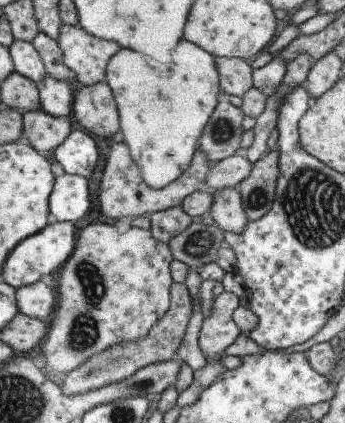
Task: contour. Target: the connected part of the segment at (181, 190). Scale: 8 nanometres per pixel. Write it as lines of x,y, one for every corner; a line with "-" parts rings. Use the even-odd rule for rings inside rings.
116,142
110,145
110,150
106,154
104,160
104,168
102,168
102,176
98,184
98,206
100,212
106,218
116,220
120,216
143,216
143,214
152,214
158,211
165,211
172,207
178,207
179,204
194,191
202,190
204,188
205,178
210,170
209,160
202,152
202,149
194,149
192,160
188,168
175,178
170,184
162,188
153,189
147,187
143,181
141,170
137,164
132,162
128,148
124,142

